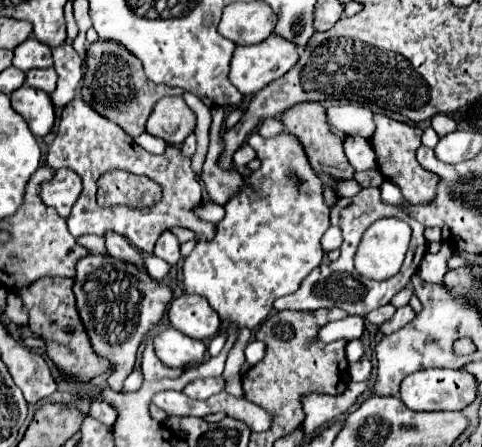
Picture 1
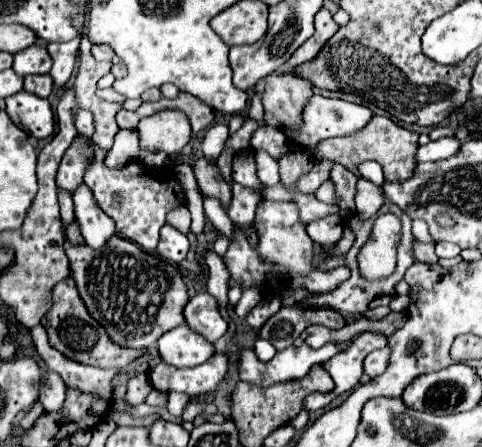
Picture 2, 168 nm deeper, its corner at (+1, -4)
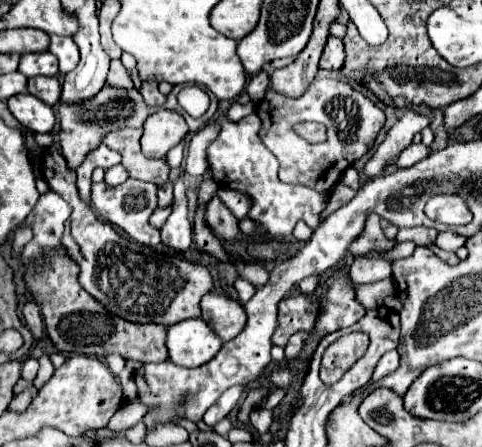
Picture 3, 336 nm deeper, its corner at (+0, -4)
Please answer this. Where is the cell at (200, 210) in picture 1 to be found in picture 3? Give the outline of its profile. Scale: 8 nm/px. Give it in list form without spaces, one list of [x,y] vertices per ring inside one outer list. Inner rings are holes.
[[[238,276],[236,278],[236,282],[234,282],[234,288],[236,288],[236,292],[238,292],[238,298],[240,298],[240,302],[242,304],[246,304],[252,296],[254,296],[254,292],[256,292],[256,288],[248,282],[248,280],[244,280],[242,276]]]

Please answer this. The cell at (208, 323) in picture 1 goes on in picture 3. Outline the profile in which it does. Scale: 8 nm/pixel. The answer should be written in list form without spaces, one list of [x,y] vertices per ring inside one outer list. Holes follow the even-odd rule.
[[[208,292],[202,298],[200,308],[202,308],[202,320],[214,330],[214,334],[222,342],[232,340],[236,334],[242,332],[246,324],[244,308],[226,296]]]

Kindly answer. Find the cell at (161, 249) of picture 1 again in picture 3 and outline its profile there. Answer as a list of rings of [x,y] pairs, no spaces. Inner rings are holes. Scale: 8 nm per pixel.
[[[181,179],[174,182],[174,210],[162,226],[162,242],[178,252],[186,252],[192,246],[192,224],[188,220],[186,186]]]

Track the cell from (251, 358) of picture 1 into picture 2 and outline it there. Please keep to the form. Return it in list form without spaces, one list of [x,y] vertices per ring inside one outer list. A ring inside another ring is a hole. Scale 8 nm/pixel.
[[[259,338],[259,340],[255,342],[255,354],[257,354],[257,358],[259,358],[261,362],[269,362],[269,360],[277,354],[277,350],[275,350],[275,346],[273,346],[271,342]]]

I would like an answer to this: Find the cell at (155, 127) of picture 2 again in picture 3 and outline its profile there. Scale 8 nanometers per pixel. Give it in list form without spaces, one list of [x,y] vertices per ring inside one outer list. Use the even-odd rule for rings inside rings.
[[[158,110],[150,114],[144,122],[142,152],[148,158],[164,158],[170,148],[184,140],[188,134],[186,120],[172,110]]]

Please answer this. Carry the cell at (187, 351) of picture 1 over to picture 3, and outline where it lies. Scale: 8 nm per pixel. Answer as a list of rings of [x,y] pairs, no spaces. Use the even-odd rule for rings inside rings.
[[[200,318],[182,320],[168,328],[168,358],[184,368],[198,368],[210,362],[222,348],[222,340]]]

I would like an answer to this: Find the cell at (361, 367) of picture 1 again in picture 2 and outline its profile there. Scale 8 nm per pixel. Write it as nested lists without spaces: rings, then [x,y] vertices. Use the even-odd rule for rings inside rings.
[[[387,346],[371,352],[371,356],[367,356],[367,360],[365,360],[365,374],[369,378],[375,378],[375,376],[383,374],[387,364],[389,364],[389,356],[391,356],[391,348],[387,348]]]

